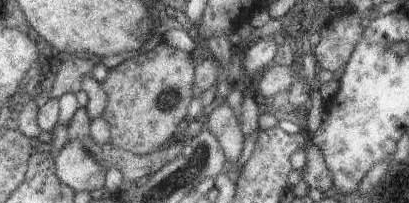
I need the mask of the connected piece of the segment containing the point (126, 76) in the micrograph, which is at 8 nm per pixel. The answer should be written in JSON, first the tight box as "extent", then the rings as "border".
{"extent":[100,41,194,155],"border":[[[162,41],[148,53],[136,55],[132,59],[112,67],[106,75],[106,79],[101,83],[104,93],[106,93],[106,107],[100,115],[110,127],[109,141],[114,147],[140,155],[151,155],[156,153],[176,131],[176,125],[184,119],[188,105],[192,105],[192,75],[194,65],[190,53],[182,53],[180,49]]]}

